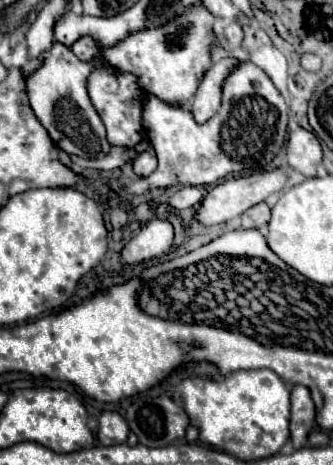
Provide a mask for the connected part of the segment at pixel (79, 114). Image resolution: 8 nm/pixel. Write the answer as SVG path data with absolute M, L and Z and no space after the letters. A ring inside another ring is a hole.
M52 42L52 48L42 54L40 68L32 72L26 80L26 94L34 110L34 116L48 130L52 142L60 146L64 152L82 158L102 158L110 150L104 124L86 92L86 78L96 66L96 62L98 58L82 62L72 54L68 46Z

